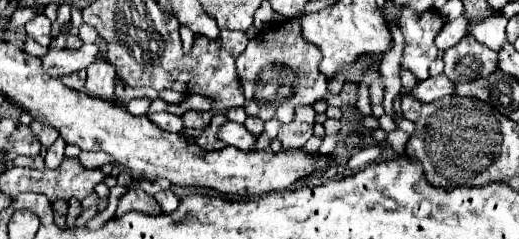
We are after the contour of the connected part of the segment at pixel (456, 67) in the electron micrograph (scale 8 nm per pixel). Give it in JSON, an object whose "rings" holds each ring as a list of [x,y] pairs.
{"rings":[[[471,34],[451,46],[445,56],[445,74],[451,82],[471,82],[487,78],[497,70],[497,52],[477,42]]]}

